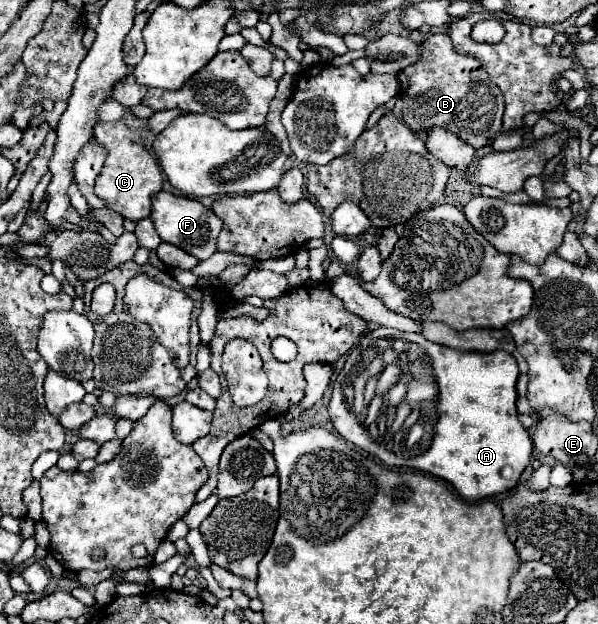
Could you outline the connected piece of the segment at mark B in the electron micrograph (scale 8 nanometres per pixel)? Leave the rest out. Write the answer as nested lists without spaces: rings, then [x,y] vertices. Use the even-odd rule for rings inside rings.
[[[435,33],[421,41],[421,57],[397,75],[401,83],[401,119],[411,131],[425,133],[431,127],[443,127],[475,149],[487,147],[501,135],[501,117],[505,111],[503,93],[491,83],[479,59],[455,51],[447,33]]]

